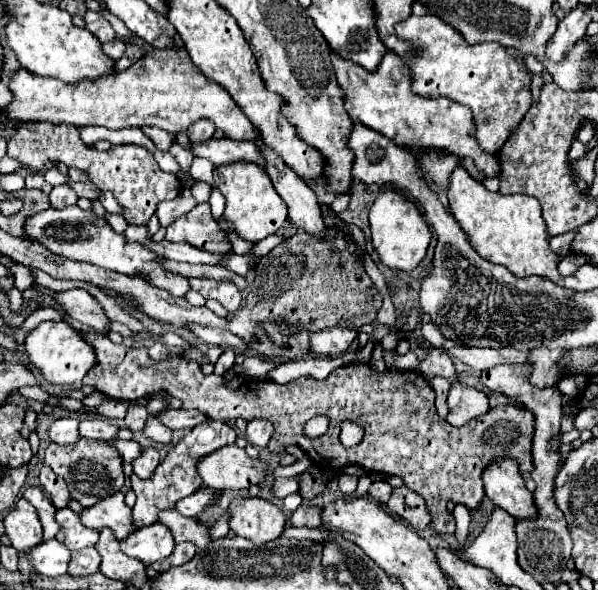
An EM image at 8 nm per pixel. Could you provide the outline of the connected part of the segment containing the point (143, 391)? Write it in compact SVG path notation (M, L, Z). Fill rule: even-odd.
M85 332L79 334L93 346L97 364L85 374L83 384L93 386L113 400L135 402L149 398L157 392L167 392L183 402L183 408L195 408L213 420L253 420L265 418L275 426L269 440L269 452L285 452L287 446L301 446L323 472L339 470L347 464L363 466L367 472L399 476L405 486L423 496L431 512L431 526L441 534L453 534L453 514L447 510L447 500L477 510L485 498L483 470L501 458L519 462L521 472L531 472L531 438L533 414L521 406L505 404L491 408L487 414L469 420L465 426L451 426L435 412L435 392L421 372L385 370L373 372L367 364L355 362L335 368L325 380L297 378L289 384L271 380L253 380L237 374L225 382L221 376L205 376L201 366L185 356L173 354L165 362L149 358L147 348L125 348L113 344L105 334ZM323 414L329 418L329 430L321 438L305 438L303 426L309 418ZM351 420L359 424L365 434L357 448L345 448L339 442L341 424Z

